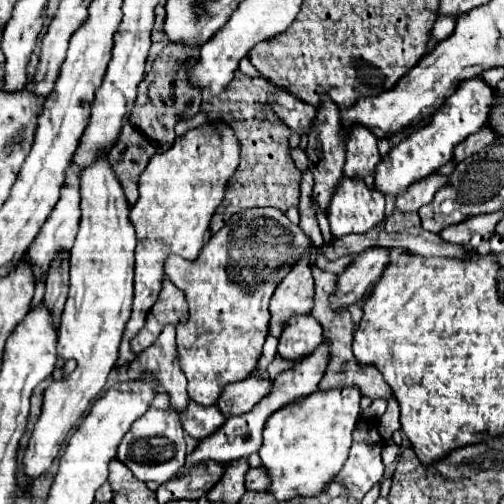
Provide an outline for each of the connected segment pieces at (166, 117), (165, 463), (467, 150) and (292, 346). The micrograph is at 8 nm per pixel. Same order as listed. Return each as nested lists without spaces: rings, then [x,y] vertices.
[[[169,43],[159,57],[153,61],[151,71],[143,77],[137,91],[137,101],[131,111],[129,121],[125,123],[119,141],[111,147],[109,161],[113,163],[117,181],[121,183],[129,207],[137,201],[137,179],[147,167],[149,159],[155,153],[169,149],[175,143],[175,123],[177,115],[183,119],[191,119],[201,107],[201,91],[189,87],[189,67],[193,67],[193,59],[197,59],[199,47],[181,47],[181,43]]]
[[[149,409],[141,419],[133,423],[133,427],[125,433],[125,439],[119,445],[117,459],[125,463],[139,481],[157,481],[165,483],[177,475],[177,471],[185,465],[185,439],[181,419],[173,411]]]
[[[485,125],[481,131],[469,135],[463,143],[457,145],[457,151],[455,151],[455,163],[461,163],[463,159],[471,157],[475,151],[481,151],[481,149],[489,147],[495,139],[497,139],[497,133],[495,133],[489,125]]]
[[[311,315],[289,319],[279,337],[279,355],[289,361],[309,357],[323,343],[323,329]]]

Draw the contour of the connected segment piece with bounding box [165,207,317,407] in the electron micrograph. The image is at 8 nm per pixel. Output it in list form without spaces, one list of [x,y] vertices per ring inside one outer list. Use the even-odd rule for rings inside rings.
[[[249,209],[243,211],[243,217],[229,221],[217,235],[213,235],[203,247],[197,261],[185,261],[183,257],[171,255],[165,263],[165,275],[185,293],[189,303],[189,321],[177,327],[177,359],[187,375],[187,391],[191,401],[197,405],[215,405],[223,387],[241,379],[247,379],[261,357],[265,337],[269,333],[269,299],[279,285],[279,281],[289,273],[293,263],[309,251],[315,259],[315,245],[311,239],[293,225],[279,209]],[[245,237],[247,243],[237,245]]]

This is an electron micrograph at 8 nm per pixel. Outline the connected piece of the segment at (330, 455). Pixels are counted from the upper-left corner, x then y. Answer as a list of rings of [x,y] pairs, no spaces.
[[[355,387],[315,391],[309,397],[279,409],[271,415],[263,429],[263,445],[259,449],[261,467],[265,467],[271,485],[269,493],[275,501],[293,497],[321,495],[345,465],[351,449],[351,433],[359,419],[361,393]]]

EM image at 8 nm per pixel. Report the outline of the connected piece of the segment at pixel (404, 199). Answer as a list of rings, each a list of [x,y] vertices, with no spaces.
[[[427,175],[425,179],[413,183],[413,187],[409,187],[409,191],[405,191],[405,195],[399,195],[397,197],[397,209],[401,211],[417,211],[419,207],[427,205],[435,191],[441,189],[443,185],[447,183],[447,177],[445,175]]]

